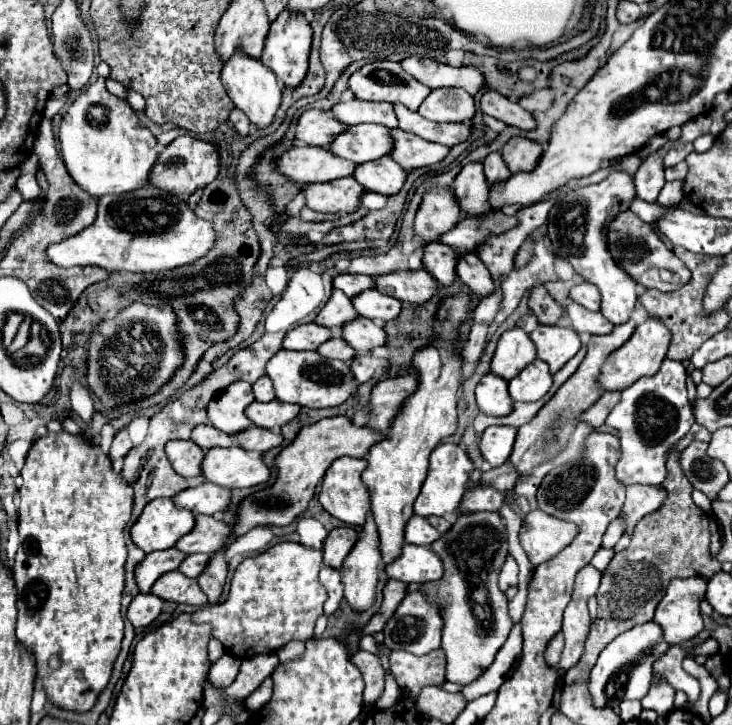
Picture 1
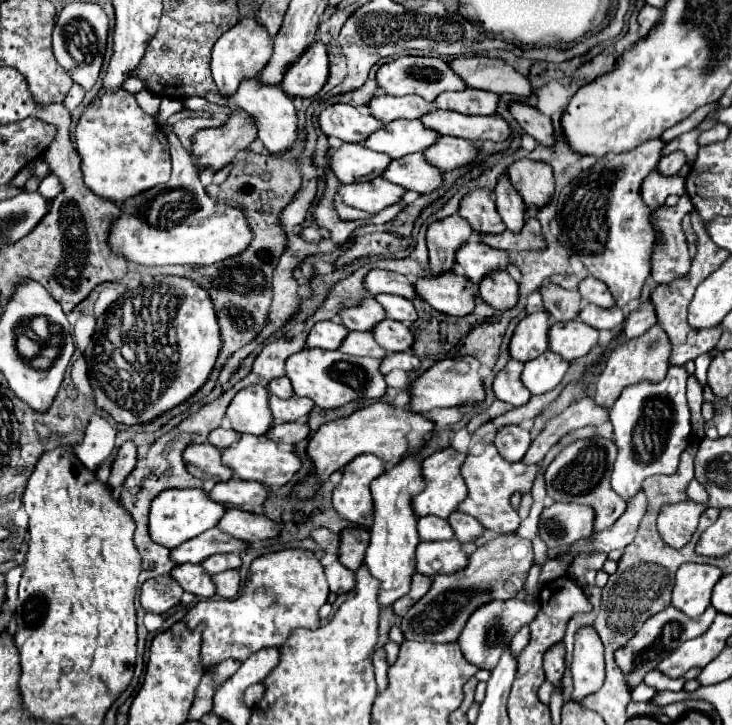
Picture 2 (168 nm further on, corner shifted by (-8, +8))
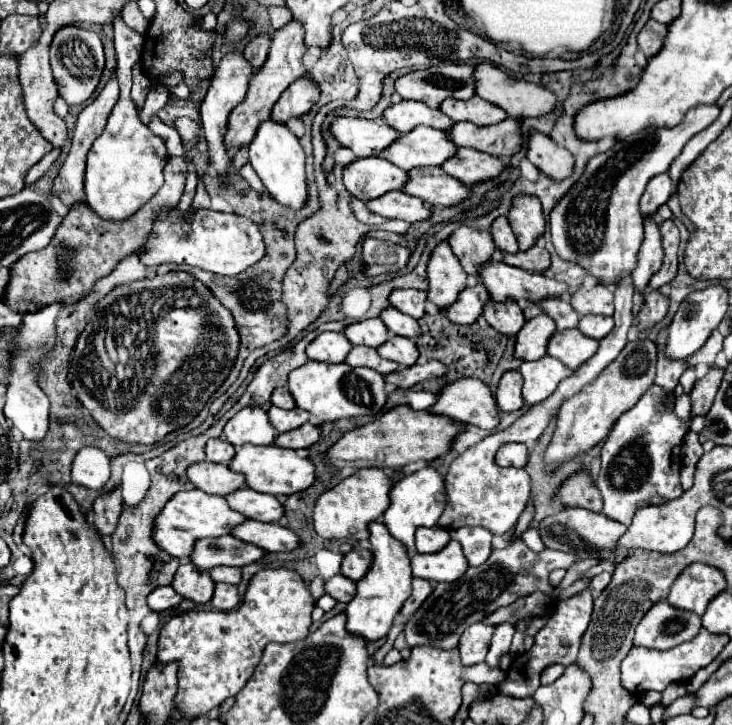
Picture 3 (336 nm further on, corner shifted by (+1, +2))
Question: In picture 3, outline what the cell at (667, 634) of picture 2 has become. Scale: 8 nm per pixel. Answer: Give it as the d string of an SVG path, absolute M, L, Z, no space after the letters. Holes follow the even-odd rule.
M668 600L654 604L636 626L634 646L666 650L686 640L692 640L702 628L700 616L674 608Z

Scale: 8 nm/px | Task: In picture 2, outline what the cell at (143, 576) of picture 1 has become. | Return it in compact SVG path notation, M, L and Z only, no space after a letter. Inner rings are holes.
M211 528L199 534L199 538L191 538L191 542L183 542L183 546L177 546L175 550L171 550L171 560L175 564L185 564L185 562L199 564L207 556L237 552L241 548L245 548L245 542L235 540L217 528Z

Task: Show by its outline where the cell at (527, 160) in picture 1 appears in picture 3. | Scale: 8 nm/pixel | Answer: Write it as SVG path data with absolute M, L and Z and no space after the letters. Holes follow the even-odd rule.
M518 196L508 214L508 222L518 238L520 250L524 252L536 244L546 228L542 206L534 196Z

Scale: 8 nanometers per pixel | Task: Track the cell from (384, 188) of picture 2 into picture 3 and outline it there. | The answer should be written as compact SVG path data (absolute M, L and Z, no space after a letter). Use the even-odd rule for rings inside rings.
M388 192L386 196L368 200L366 206L384 218L398 218L408 224L428 220L432 216L432 206L424 200L404 194L404 192Z

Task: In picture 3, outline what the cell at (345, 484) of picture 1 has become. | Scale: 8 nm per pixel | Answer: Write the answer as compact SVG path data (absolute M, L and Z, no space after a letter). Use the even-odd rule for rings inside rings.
M362 468L356 474L344 478L338 486L324 492L314 506L312 520L314 530L324 540L364 540L370 536L368 526L382 518L386 508L390 506L390 476L386 476L380 468Z

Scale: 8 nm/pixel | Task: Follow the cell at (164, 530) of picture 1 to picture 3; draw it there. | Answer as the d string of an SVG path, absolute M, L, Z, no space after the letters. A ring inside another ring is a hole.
M194 488L190 492L178 492L176 496L172 496L166 502L164 510L156 518L154 540L168 554L172 554L172 556L176 556L180 560L188 560L192 556L194 544L200 538L218 538L218 536L230 534L232 528L238 526L238 524L242 524L244 520L246 520L246 516L242 516L236 510L232 510L228 506L226 498L222 498L222 496L210 496L210 494Z

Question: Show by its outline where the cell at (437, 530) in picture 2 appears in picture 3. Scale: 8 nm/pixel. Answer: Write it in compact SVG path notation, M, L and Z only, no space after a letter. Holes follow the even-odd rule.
M440 526L418 528L418 532L416 532L416 548L420 554L440 552L448 542L450 542L448 530L440 528Z

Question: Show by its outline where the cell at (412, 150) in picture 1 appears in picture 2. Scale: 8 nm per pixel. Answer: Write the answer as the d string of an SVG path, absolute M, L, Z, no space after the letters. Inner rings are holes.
M439 136L439 142L435 146L429 146L429 150L423 150L423 156L431 166L435 164L439 170L453 170L463 164L469 164L477 154L477 144L453 138L453 136Z

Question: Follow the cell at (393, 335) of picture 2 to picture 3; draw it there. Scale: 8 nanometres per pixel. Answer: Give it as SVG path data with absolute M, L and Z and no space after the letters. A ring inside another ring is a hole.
M394 336L394 340L390 338L386 344L382 344L378 348L378 354L386 360L398 362L400 366L408 368L414 366L418 360L418 348L414 344L414 340L410 338L402 338L402 336Z

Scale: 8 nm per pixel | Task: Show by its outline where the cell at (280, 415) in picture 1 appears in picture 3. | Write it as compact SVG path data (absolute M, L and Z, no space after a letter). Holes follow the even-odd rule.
M272 406L268 410L268 416L270 416L270 422L274 424L276 432L282 434L282 432L290 432L302 424L306 424L310 420L310 414L302 408L294 408L294 410L282 410L278 406Z

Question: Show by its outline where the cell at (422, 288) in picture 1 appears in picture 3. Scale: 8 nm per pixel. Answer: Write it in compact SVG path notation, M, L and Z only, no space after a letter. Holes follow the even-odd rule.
M478 282L476 286L468 286L460 292L458 302L448 308L448 320L454 324L474 324L488 300L490 294L486 292L484 284Z

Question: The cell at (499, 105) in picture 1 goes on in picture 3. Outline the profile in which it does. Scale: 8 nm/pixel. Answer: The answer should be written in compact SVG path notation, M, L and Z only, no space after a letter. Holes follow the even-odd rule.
M540 132L528 138L528 160L552 180L566 180L574 170L574 156Z

